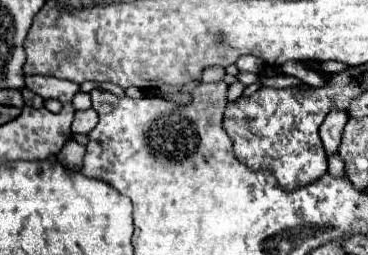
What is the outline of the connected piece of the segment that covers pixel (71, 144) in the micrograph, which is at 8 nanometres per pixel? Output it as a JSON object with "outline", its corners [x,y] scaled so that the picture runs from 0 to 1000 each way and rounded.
{"outline":[[[188,549],[166,588],[166,627],[188,667],[220,667],[226,612],[231,612],[231,573],[220,573],[204,549]]]}

